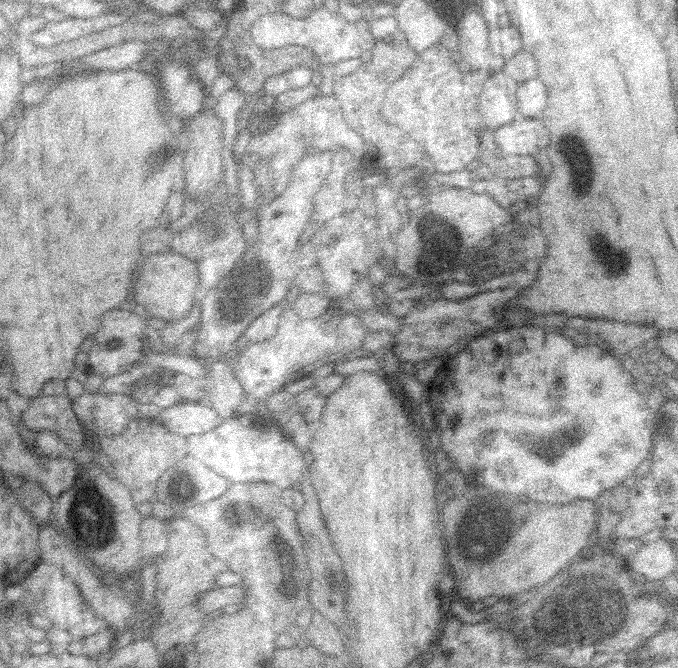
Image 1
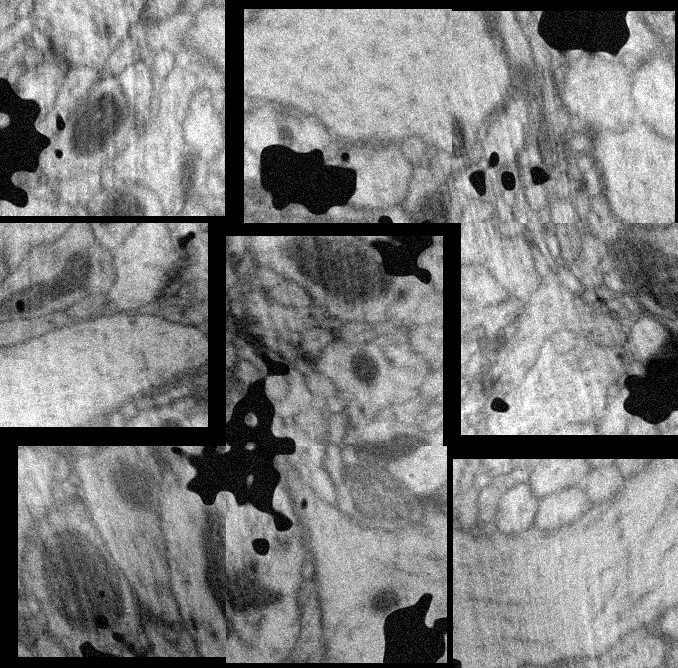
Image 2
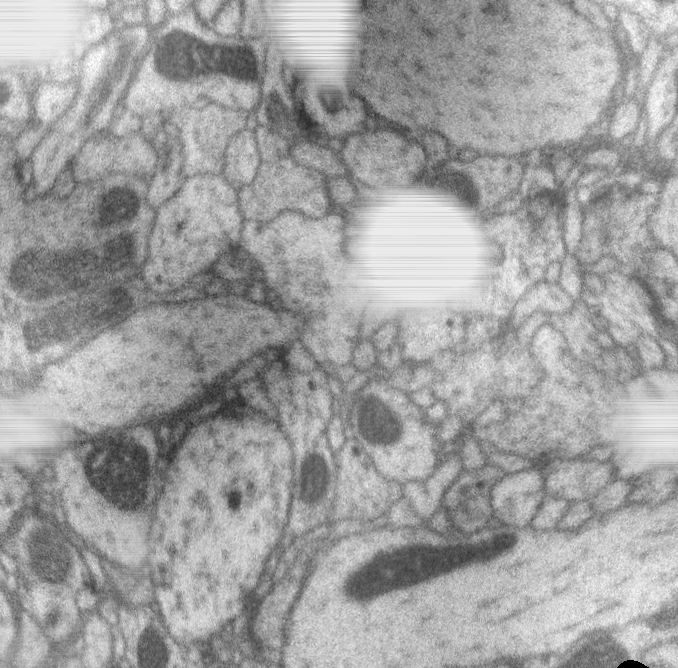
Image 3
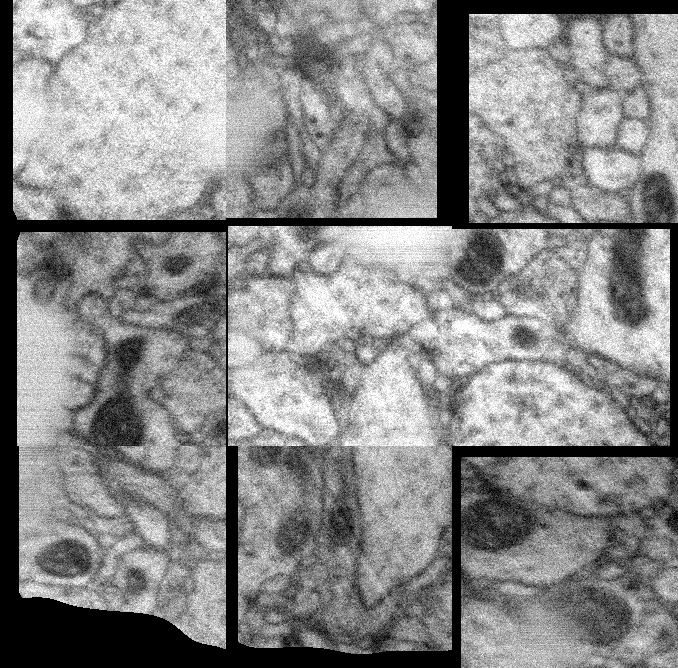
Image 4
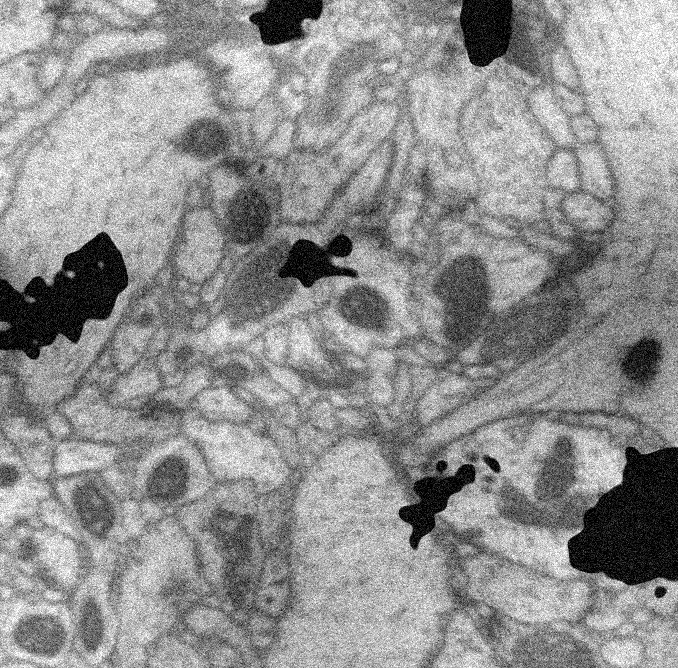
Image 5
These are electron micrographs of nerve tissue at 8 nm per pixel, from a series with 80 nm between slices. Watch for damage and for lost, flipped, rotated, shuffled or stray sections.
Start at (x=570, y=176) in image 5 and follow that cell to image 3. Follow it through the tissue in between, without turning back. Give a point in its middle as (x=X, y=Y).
(x=582, y=480)

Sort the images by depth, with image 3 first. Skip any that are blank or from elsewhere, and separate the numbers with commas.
3, 4, 1, 2, 5

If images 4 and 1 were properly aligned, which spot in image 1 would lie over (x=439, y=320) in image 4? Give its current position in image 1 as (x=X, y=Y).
(x=398, y=322)

